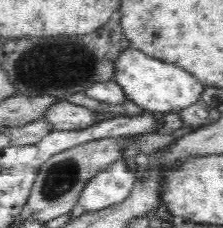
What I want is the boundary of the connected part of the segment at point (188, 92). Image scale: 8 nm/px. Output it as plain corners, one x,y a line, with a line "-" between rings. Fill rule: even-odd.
127,46
113,60
114,82
123,89
127,99
132,100
142,109
153,110
159,114
180,111
200,100
200,84
194,76
178,64
159,60
138,48

